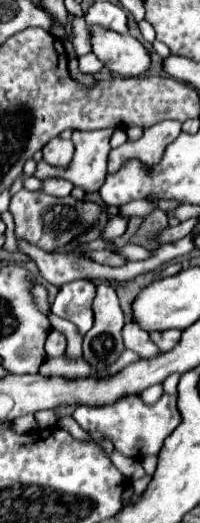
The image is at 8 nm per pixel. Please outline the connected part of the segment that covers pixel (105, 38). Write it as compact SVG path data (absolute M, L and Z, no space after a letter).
M90 27L92 51L112 73L138 77L150 69L150 55L132 35L120 35L104 27Z

